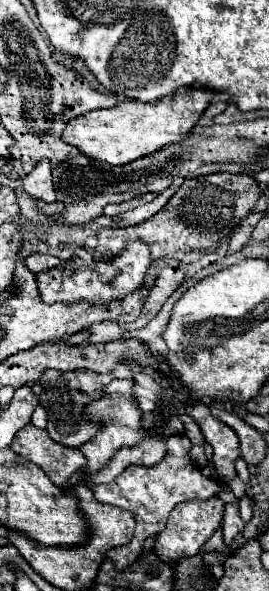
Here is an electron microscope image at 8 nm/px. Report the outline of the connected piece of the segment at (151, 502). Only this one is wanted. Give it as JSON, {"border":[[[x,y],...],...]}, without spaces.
{"border":[[[186,435],[162,437],[162,441],[166,445],[166,455],[164,455],[164,461],[160,461],[158,465],[154,465],[154,467],[130,465],[120,473],[118,479],[114,479],[112,483],[106,483],[106,485],[96,485],[92,481],[86,481],[86,487],[94,493],[94,499],[98,503],[106,503],[106,505],[114,505],[118,509],[130,511],[136,519],[136,529],[134,529],[132,541],[128,541],[122,547],[114,547],[106,553],[106,559],[110,559],[118,571],[124,571],[136,559],[138,539],[144,541],[162,531],[164,521],[166,521],[164,517],[170,515],[174,505],[178,505],[182,501],[190,501],[190,499],[214,499],[222,491],[220,483],[204,477],[200,473],[200,469],[196,469],[196,465],[190,461],[188,451],[190,451],[192,443]]]}

